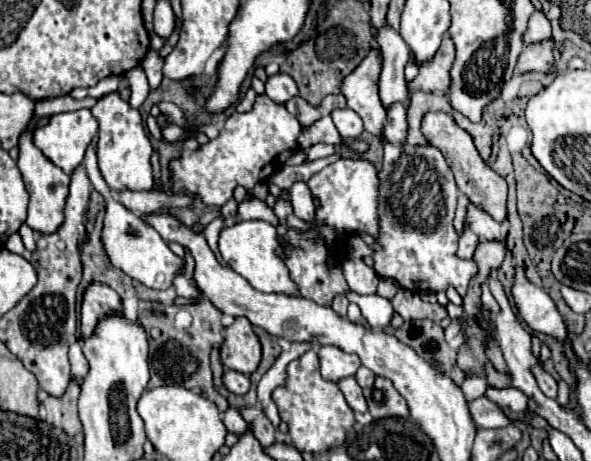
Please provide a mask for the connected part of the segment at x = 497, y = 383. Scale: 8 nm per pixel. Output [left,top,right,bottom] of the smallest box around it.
[485,361,511,389]

